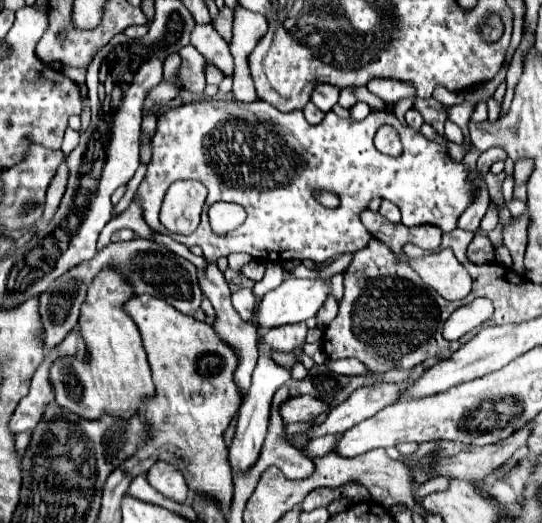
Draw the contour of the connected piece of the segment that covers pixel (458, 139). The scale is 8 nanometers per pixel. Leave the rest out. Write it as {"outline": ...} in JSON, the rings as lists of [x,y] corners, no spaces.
{"outline":[[[446,121],[444,134],[451,143],[457,143],[457,145],[461,145],[461,143],[463,143],[463,131],[461,131],[453,121]]]}

